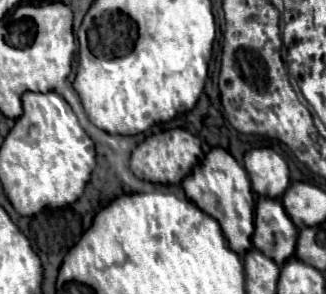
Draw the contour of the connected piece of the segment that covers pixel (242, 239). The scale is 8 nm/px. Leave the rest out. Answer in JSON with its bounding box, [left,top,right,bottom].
[183,147,255,257]

